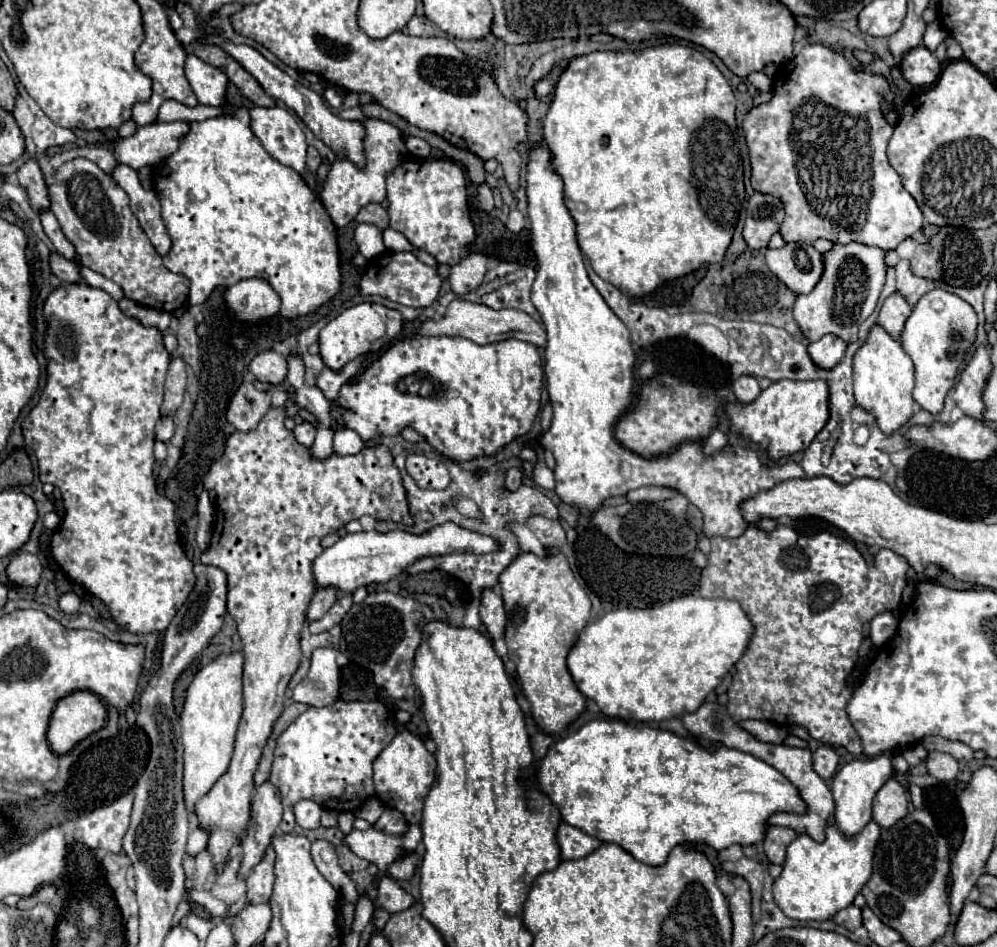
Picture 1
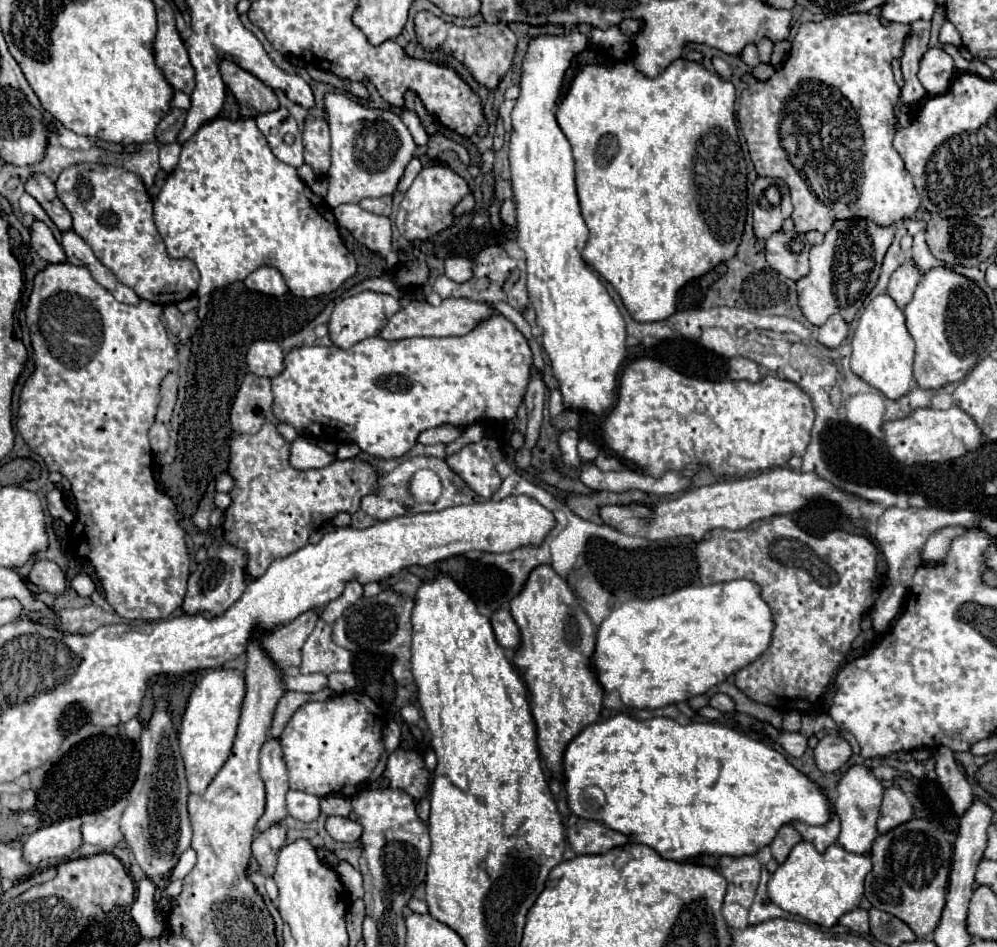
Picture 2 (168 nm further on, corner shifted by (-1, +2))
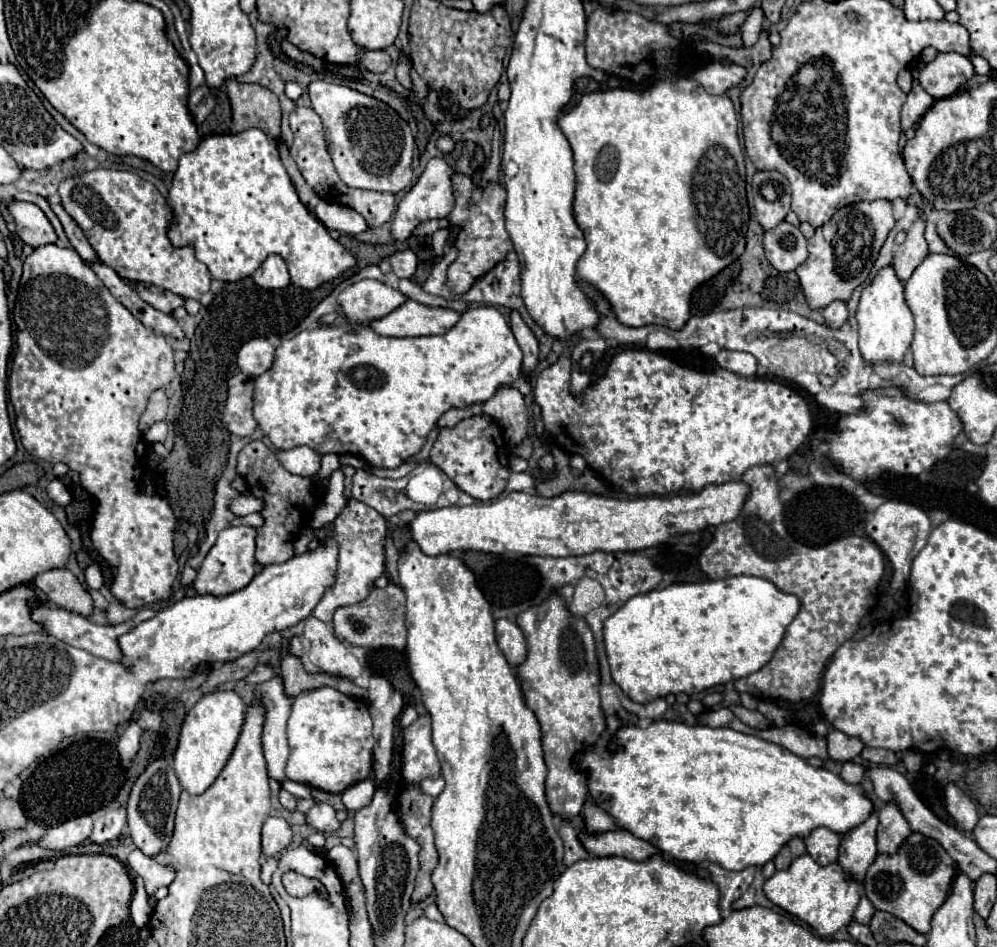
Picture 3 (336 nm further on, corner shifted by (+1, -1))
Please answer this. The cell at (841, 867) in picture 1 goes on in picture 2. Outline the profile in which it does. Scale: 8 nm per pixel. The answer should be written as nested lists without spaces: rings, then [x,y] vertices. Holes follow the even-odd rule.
[[[799,842],[791,850],[789,858],[775,870],[775,874],[771,874],[767,894],[783,910],[797,914],[817,926],[831,928],[845,912],[851,912],[859,906],[859,900],[863,898],[863,882],[869,870],[869,856],[849,854],[839,844],[833,844],[825,854],[819,854],[813,844]]]

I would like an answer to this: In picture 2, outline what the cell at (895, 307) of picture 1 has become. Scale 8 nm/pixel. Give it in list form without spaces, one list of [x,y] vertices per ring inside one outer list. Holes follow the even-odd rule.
[[[907,258],[907,260],[891,274],[887,292],[889,292],[891,298],[897,302],[899,308],[905,308],[905,306],[911,302],[913,292],[915,292],[919,280],[921,280],[921,272],[919,272],[917,264],[915,264],[911,258]]]

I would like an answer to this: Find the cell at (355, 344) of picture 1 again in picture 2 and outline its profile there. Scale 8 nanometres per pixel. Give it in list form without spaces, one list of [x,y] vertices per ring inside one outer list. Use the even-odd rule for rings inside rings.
[[[365,290],[365,292],[359,292],[355,296],[349,296],[349,298],[335,304],[335,310],[333,310],[331,320],[329,320],[331,340],[333,340],[333,344],[337,344],[341,348],[351,348],[357,342],[379,334],[381,328],[385,328],[385,324],[389,322],[389,318],[399,310],[401,310],[401,302],[389,294]]]

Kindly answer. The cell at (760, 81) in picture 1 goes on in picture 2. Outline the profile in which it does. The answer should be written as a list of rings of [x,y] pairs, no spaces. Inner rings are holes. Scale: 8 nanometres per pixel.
[[[747,44],[741,52],[741,58],[745,64],[749,64],[749,68],[755,68],[761,60],[759,60],[759,54],[757,54],[757,46],[755,44]]]

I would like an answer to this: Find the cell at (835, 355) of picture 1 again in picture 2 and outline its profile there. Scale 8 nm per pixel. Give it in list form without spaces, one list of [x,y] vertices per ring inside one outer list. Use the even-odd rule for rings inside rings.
[[[833,314],[829,320],[817,328],[817,340],[827,348],[837,348],[847,340],[847,322]]]

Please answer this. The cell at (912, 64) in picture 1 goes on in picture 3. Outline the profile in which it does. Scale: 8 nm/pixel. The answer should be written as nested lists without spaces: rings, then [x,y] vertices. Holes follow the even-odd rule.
[[[939,53],[919,73],[921,87],[933,97],[943,99],[955,95],[973,77],[969,57],[959,53]]]

